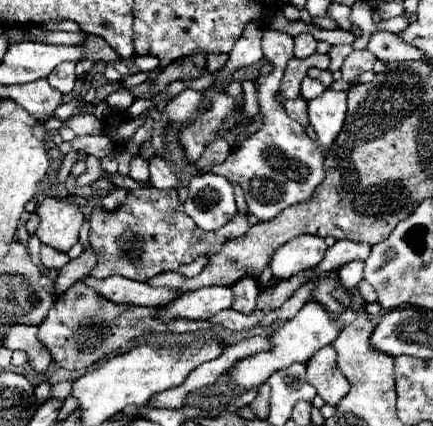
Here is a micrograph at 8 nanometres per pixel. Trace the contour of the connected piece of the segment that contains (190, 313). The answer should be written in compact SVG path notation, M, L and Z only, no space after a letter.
M202 287L180 295L172 305L160 307L162 321L172 321L174 317L186 319L208 319L234 303L234 293L230 287Z

